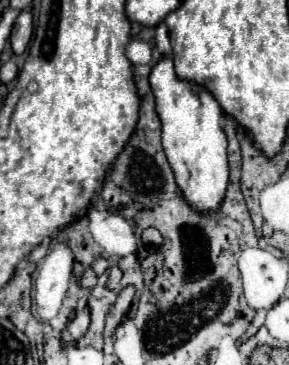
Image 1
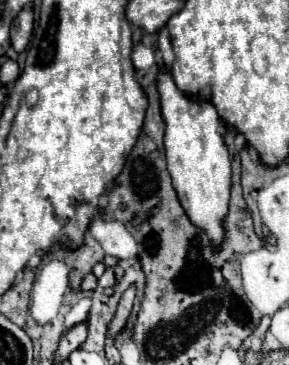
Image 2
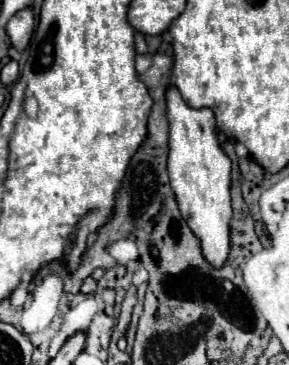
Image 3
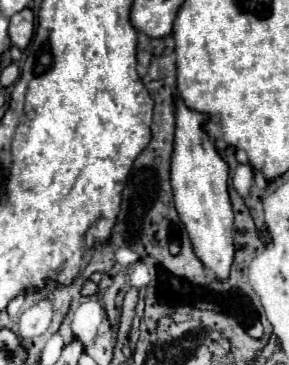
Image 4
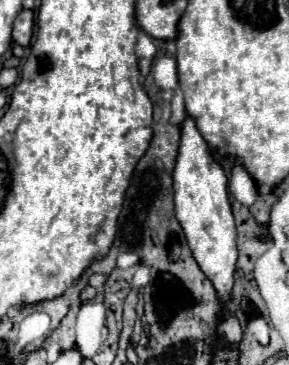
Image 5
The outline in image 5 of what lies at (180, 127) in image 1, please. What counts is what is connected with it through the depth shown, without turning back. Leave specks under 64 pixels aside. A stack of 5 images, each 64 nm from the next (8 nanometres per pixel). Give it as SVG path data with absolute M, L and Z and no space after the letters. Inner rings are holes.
M192 118L184 120L180 152L174 168L174 206L176 220L180 222L188 246L198 262L200 270L210 278L216 288L216 296L220 296L222 304L228 304L232 298L234 286L234 270L238 260L236 250L236 226L228 200L228 178L218 162L210 156L210 148L196 130Z

